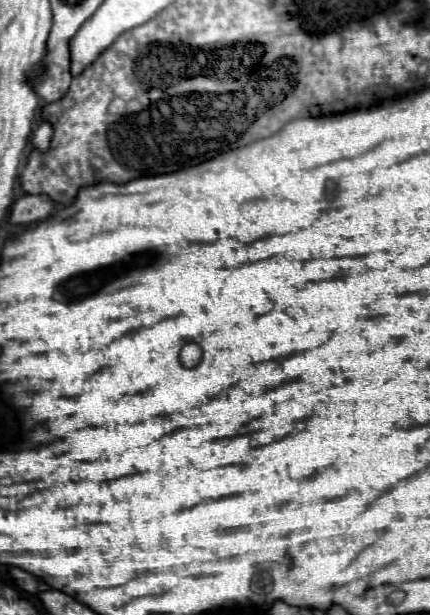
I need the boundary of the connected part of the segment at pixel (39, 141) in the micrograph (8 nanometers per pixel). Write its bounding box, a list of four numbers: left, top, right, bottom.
[31,124,53,152]

